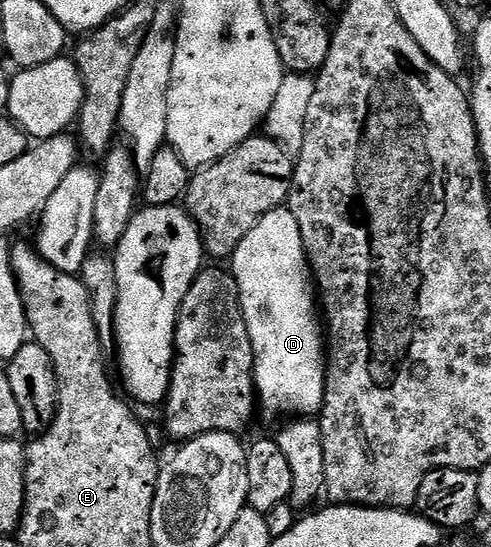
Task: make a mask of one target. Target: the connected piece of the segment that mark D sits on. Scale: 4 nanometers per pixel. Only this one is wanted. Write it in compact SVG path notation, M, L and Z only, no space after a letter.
M284 205L265 213L249 237L237 245L229 260L229 270L239 286L239 300L249 329L255 358L255 390L258 402L271 415L283 417L311 417L323 409L323 381L325 378L325 351L321 346L321 327L315 324L317 295L313 290L313 276L307 265L301 229L291 208Z

